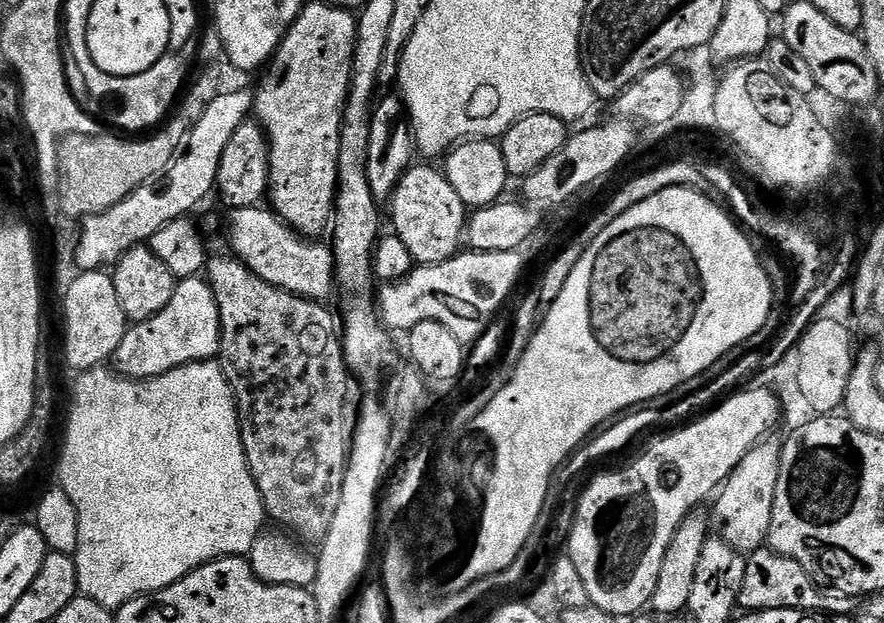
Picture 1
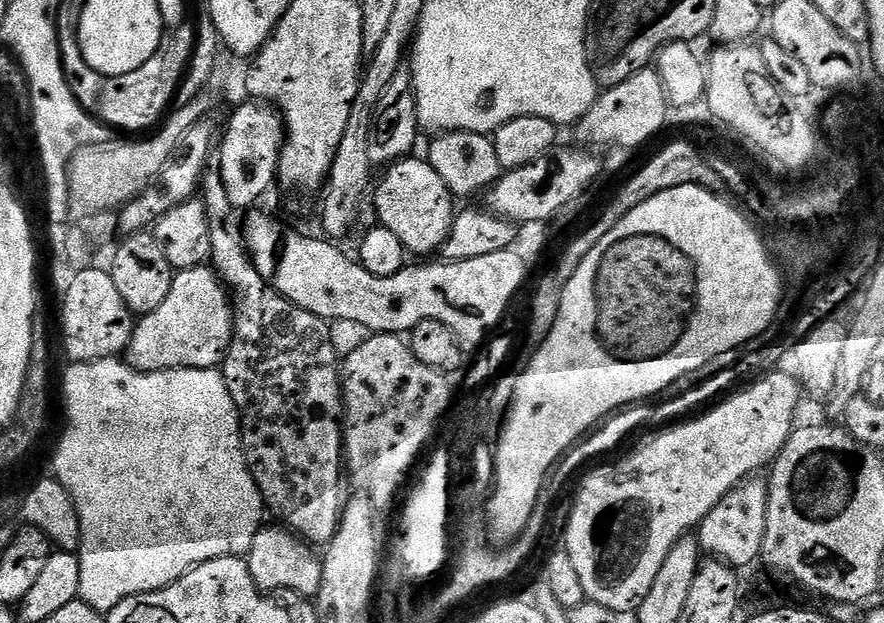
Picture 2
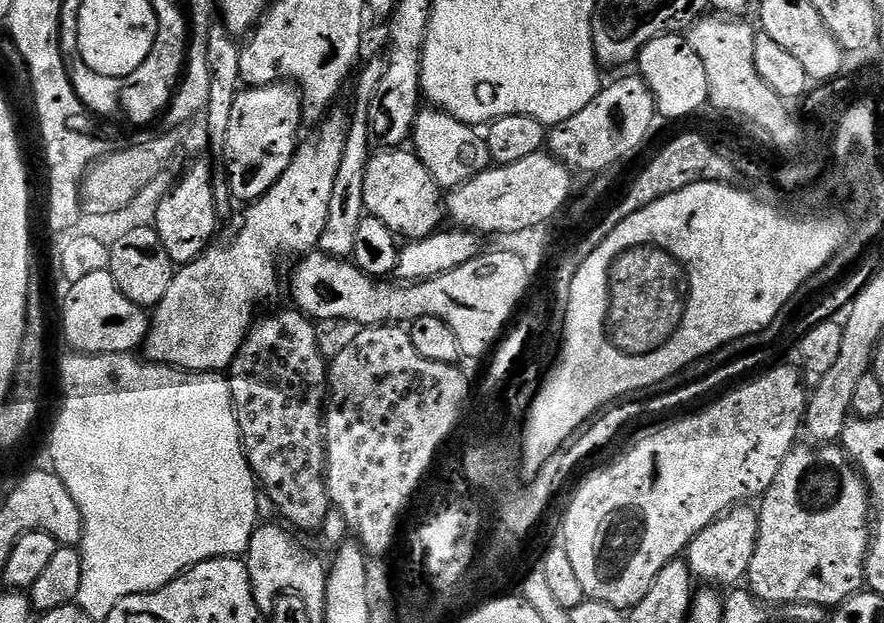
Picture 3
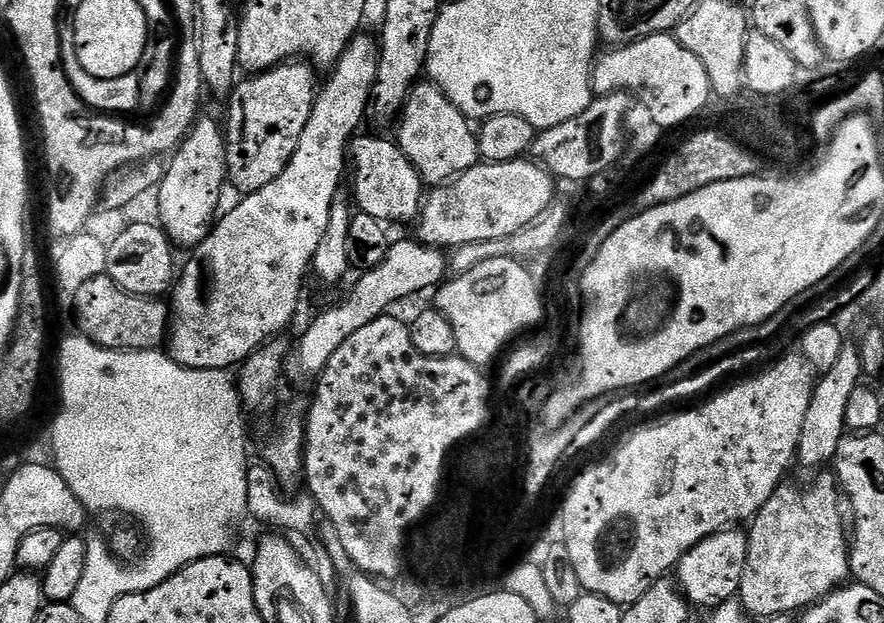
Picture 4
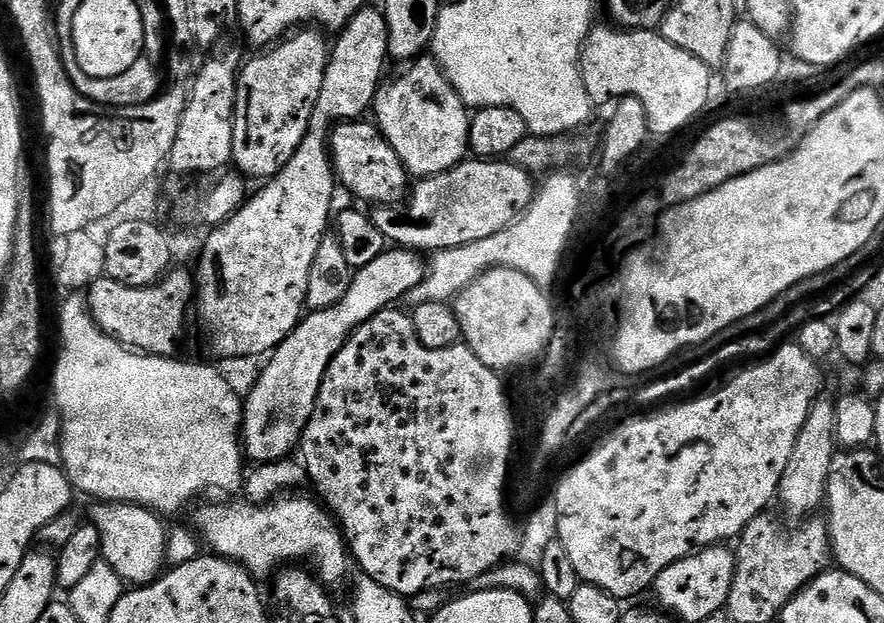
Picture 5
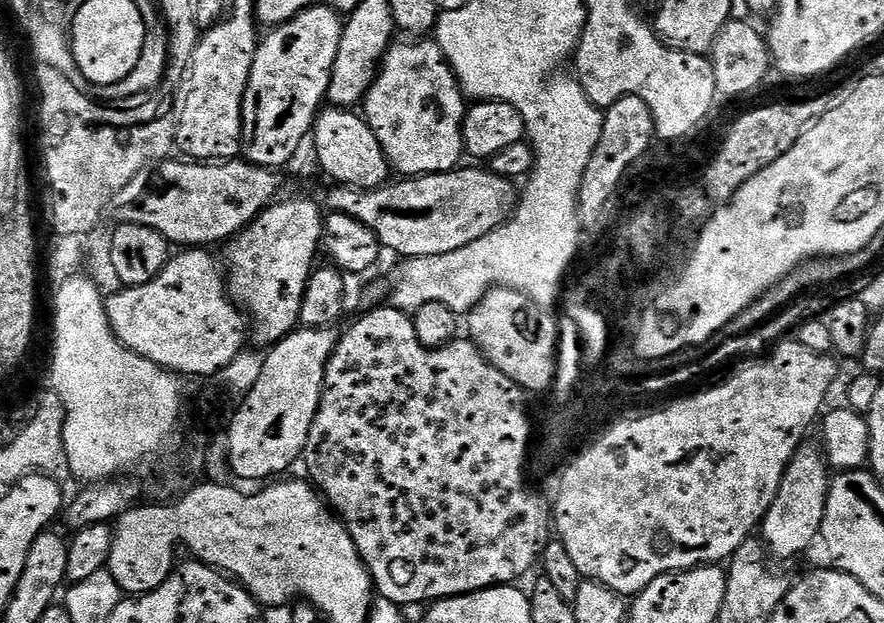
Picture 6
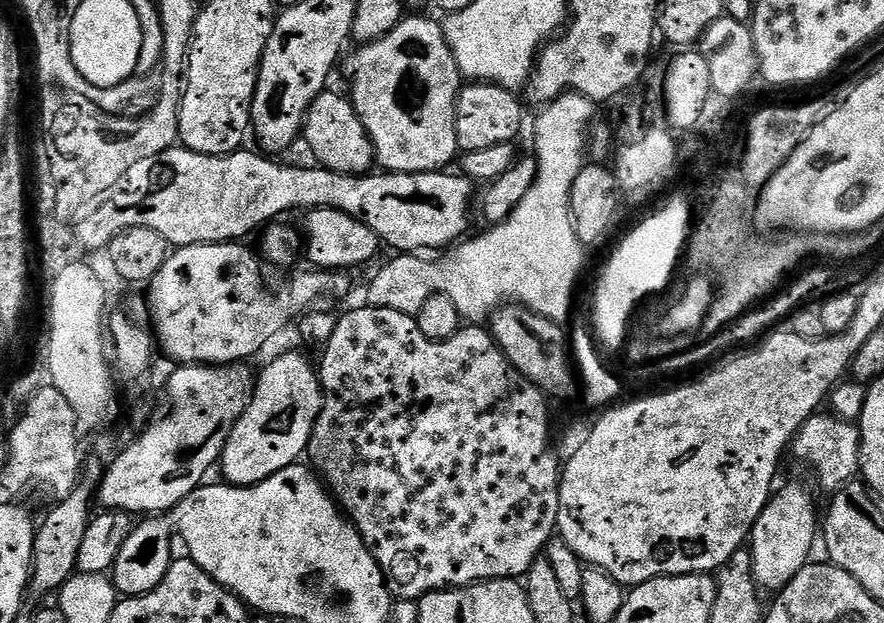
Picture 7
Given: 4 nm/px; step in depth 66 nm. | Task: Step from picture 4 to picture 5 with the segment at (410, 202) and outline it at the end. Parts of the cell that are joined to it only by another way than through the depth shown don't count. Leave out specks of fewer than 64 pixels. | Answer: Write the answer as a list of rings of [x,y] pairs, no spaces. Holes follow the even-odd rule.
[[[345,122],[333,128],[330,151],[336,179],[342,185],[343,191],[345,188],[350,195],[365,200],[366,203],[372,204],[371,206],[399,205],[410,192],[408,172],[404,168],[402,158],[394,154],[394,150],[384,141],[375,123],[364,123]]]

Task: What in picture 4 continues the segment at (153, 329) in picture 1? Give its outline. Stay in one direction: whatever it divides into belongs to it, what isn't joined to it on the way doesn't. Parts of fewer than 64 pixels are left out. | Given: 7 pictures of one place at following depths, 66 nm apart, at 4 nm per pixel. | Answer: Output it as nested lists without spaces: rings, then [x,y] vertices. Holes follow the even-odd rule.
[[[358,34],[352,39],[336,67],[327,75],[328,81],[325,84],[323,81],[317,91],[310,122],[306,122],[306,130],[302,130],[302,138],[298,138],[298,150],[294,150],[286,170],[282,170],[270,186],[247,193],[228,213],[225,211],[212,225],[206,242],[189,255],[192,257],[185,268],[183,265],[171,293],[170,331],[166,337],[166,352],[174,362],[194,370],[232,370],[291,326],[300,308],[304,279],[310,276],[318,242],[322,242],[326,222],[330,222],[330,206],[342,188],[340,179],[350,156],[350,145],[361,131],[360,123],[366,120],[372,102],[380,46],[375,35],[364,35]]]

